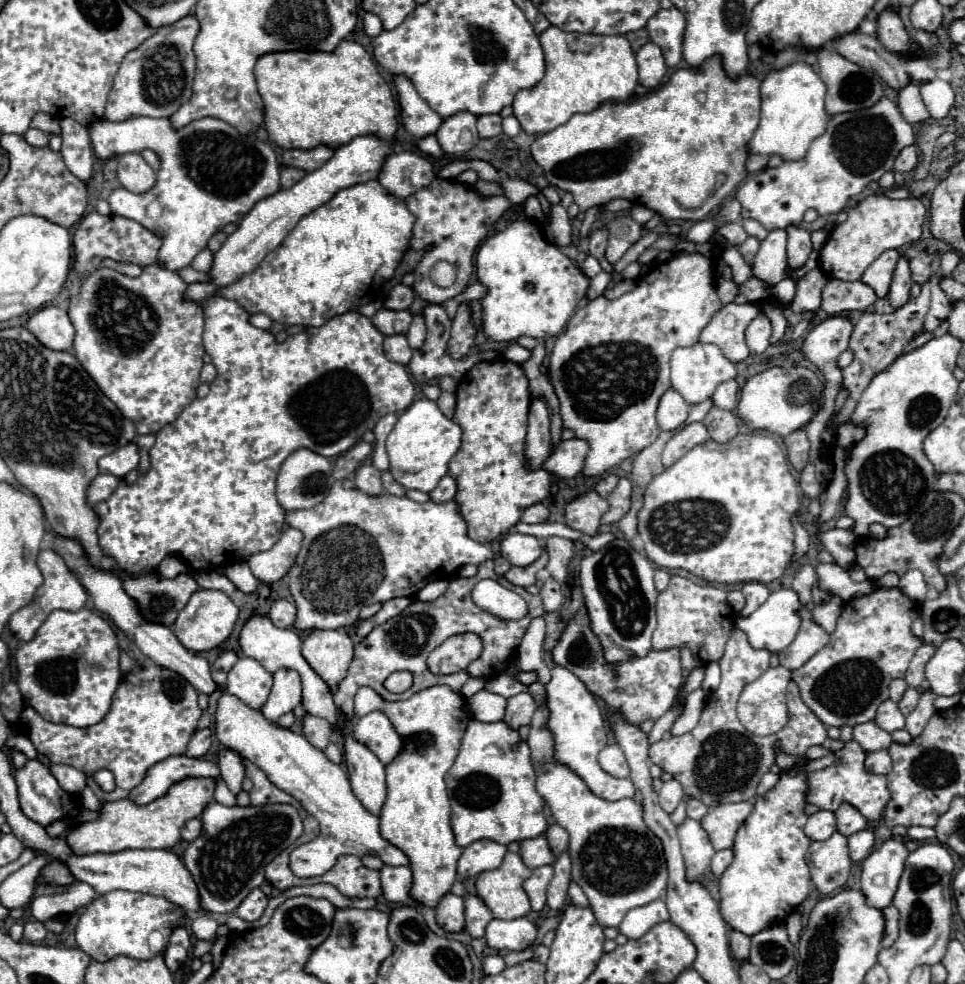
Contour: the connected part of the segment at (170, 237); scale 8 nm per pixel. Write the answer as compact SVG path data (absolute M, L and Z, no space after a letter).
M137 116L127 118L123 122L97 120L93 122L93 126L89 126L89 134L93 150L99 158L111 158L113 154L143 152L143 150L153 150L159 156L161 168L157 172L157 182L151 190L147 190L145 194L133 194L125 188L115 188L107 198L107 202L113 214L131 218L163 238L157 262L167 270L181 270L189 266L191 260L207 246L207 240L215 232L219 232L225 224L231 222L237 224L243 218L243 214L247 214L253 208L255 202L279 190L279 162L273 148L267 142L257 140L253 134L241 136L231 124L219 118L193 120L181 130L173 130L169 118Z

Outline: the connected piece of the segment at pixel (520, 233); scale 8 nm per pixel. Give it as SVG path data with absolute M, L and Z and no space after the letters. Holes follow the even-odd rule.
M531 220L511 222L511 224L507 226L507 230L489 236L489 238L479 246L479 252L477 252L477 278L479 278L479 282L483 282L483 284L487 286L487 296L481 300L481 302L483 302L483 332L485 332L491 340L495 340L495 342L513 342L513 340L517 340L519 336L525 336L525 334L527 334L527 336L533 336L533 338L537 338L537 340L545 340L545 338L551 338L551 336L559 336L561 330L565 328L567 320L569 320L569 318L573 316L573 312L577 310L579 302L585 300L585 290L587 290L587 284L589 284L587 276L585 276L565 254L561 254L557 246L549 244L549 242L545 240L545 236L543 236L543 228L541 228L539 224L535 224L535 222L531 222ZM527 284L531 284L533 290L527 290Z

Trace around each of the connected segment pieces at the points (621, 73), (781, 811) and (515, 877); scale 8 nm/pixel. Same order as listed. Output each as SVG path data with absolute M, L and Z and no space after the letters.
M549 26L539 38L545 54L545 76L537 86L519 90L513 100L513 114L527 134L551 132L577 112L591 112L603 100L615 102L633 94L637 62L625 36L577 34Z
M801 758L793 764L793 770L797 770L797 774L781 770L779 782L767 794L755 798L753 812L741 824L735 836L735 858L719 878L721 914L731 928L747 936L783 922L783 918L795 912L795 908L809 894L811 878L805 854L811 840L803 832L807 822L805 794L809 786L807 772L799 770L807 762L807 758Z
M509 852L497 870L479 874L475 882L477 894L495 918L515 920L527 916L531 912L531 902L523 890L523 882L529 874L531 870L525 866L521 856Z

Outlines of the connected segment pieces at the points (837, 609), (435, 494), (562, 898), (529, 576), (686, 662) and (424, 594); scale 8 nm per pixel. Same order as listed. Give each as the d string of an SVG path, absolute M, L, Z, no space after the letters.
M833 596L831 602L827 604L821 604L821 606L813 606L811 608L811 614L813 614L813 620L825 630L825 632L833 632L835 626L837 626L837 618L841 614L841 608L843 608L843 600L839 596Z
M445 476L445 478L441 478L441 482L437 484L437 488L429 492L429 496L431 496L433 502L449 502L449 500L453 500L455 492L457 492L455 480L453 480L451 476Z
M561 854L555 864L555 876L549 884L549 890L547 890L547 906L551 910L561 910L565 904L567 904L567 888L569 888L569 882L571 882L571 862L569 862L569 854Z
M543 550L543 554L541 554L533 564L523 566L523 568L513 566L513 568L505 574L505 578L507 578L511 584L517 584L517 586L527 588L527 586L535 584L535 574L537 574L541 568L545 568L545 564L547 564L547 558L545 558L545 550Z
M683 646L683 648L681 648L681 664L683 664L683 676L687 676L691 668L703 666L705 662L701 662L699 658L695 658L695 656L691 654L691 650L689 650L687 646Z
M433 580L433 582L427 582L427 584L419 590L417 598L423 600L423 602L437 600L437 598L447 590L447 586L449 586L449 580Z

